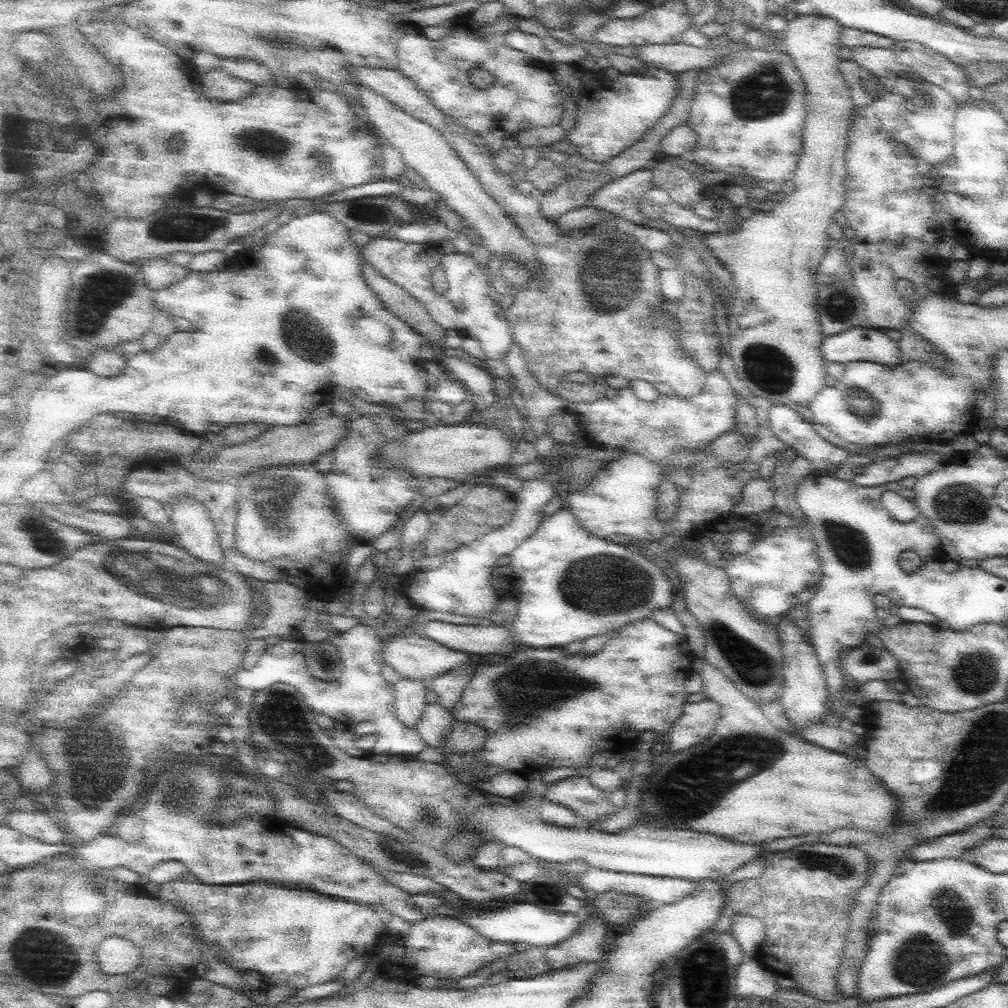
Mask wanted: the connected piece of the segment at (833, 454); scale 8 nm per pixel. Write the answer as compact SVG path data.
M773 405L769 412L769 425L786 447L808 458L816 469L823 472L840 466L852 454L820 436L813 423L804 420L794 406Z

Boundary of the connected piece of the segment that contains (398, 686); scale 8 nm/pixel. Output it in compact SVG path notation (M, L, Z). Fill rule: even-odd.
M402 677L392 683L395 690L395 707L402 723L408 729L417 730L418 721L426 709L426 686L422 679Z

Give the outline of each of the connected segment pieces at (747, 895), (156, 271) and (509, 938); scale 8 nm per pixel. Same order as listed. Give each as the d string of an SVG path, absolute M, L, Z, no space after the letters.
M808 840L786 851L766 853L765 868L760 877L736 882L727 891L726 906L715 930L718 934L733 934L736 914L760 918L764 922L766 937L760 943L757 959L768 969L794 980L794 993L822 1001L840 1001L845 995L838 986L837 974L850 929L850 913L858 891L868 883L871 868L872 861L866 851L852 845L838 846Z
M158 257L144 261L140 265L140 271L144 275L146 285L154 291L170 286L176 281L183 279L189 273L189 267L179 265L171 260L166 260L165 257Z
M510 904L502 908L495 908L493 910L470 910L464 914L457 913L457 918L468 923L473 929L480 932L484 937L490 939L494 942L526 942L532 946L536 947L551 947L564 942L566 938L570 938L584 922L586 922L586 916L588 916L590 908L584 906L576 914L570 913L559 913L551 910L544 910L544 908L538 906L537 904Z

